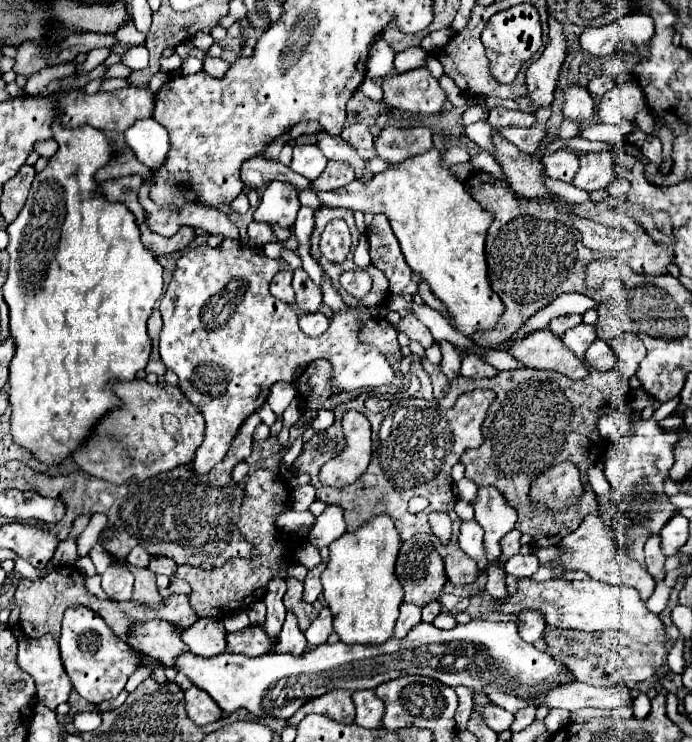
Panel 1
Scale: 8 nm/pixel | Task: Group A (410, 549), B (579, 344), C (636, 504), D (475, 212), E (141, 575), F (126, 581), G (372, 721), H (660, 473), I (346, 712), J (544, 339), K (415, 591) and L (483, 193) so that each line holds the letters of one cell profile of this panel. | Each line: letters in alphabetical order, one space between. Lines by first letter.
A K
B
C H
D
E
F
G
I
J
L

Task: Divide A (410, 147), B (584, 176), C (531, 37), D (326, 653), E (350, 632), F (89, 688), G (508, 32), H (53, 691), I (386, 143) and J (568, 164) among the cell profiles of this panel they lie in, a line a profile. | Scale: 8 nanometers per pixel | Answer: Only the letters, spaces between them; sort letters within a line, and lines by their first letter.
A I
B
C G
D
E
F
H
J

